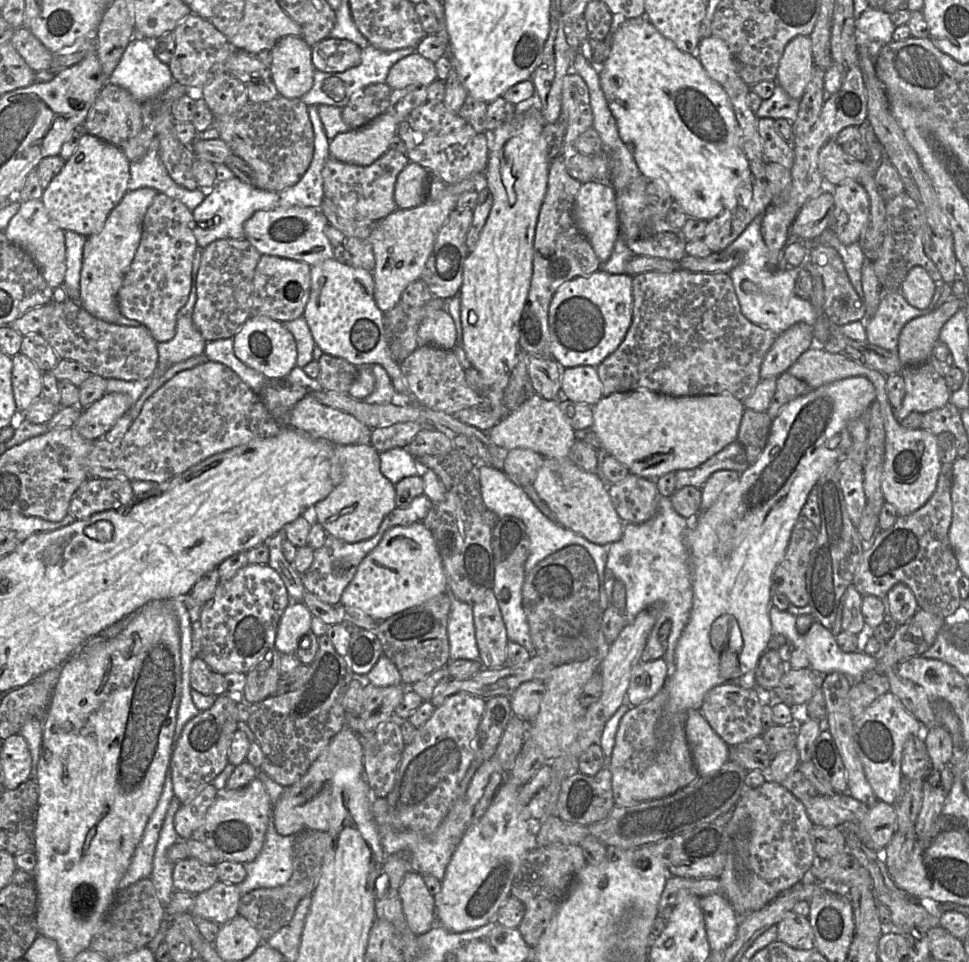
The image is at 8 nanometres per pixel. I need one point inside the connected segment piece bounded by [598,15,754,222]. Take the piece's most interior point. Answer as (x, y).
(679, 124)

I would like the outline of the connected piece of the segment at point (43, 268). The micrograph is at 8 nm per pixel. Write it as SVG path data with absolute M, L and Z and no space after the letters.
M41 199L21 201L18 212L3 231L5 236L24 249L35 261L47 284L55 291L64 282L66 273L65 231L48 215Z

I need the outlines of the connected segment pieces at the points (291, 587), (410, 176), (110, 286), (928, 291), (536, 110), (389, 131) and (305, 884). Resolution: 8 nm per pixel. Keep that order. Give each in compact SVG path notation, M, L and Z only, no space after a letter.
M279 531L271 537L266 545L269 548L270 559L268 566L275 570L281 577L291 602L302 602L306 589L302 583L302 575L300 575L291 563L289 563L282 553L282 543L284 532Z
M409 162L398 174L394 186L394 200L398 209L418 207L428 199L430 172L421 165Z
M150 187L127 191L110 212L102 230L86 238L79 294L81 306L93 317L116 323L122 315L118 305L118 291L139 246L145 213L158 193Z
M915 266L907 273L900 292L911 306L926 309L931 304L935 286L928 272L923 267Z
M535 95L515 105L515 116L493 131L488 131L488 162L482 185L490 190L493 204L479 239L464 261L461 300L461 345L471 365L477 369L488 386L487 399L503 400L503 390L510 381L519 352L519 323L530 289L533 273L534 238L539 212L548 185L550 160L547 157L543 128L546 121L540 98Z
M385 112L363 127L337 134L329 141L329 157L358 166L371 165L389 150L397 127L395 118Z
M302 831L295 835L291 878L276 888L258 888L242 895L238 914L246 918L266 942L293 918L298 903L307 896L312 896L319 883L325 854L331 844L331 836L324 831Z

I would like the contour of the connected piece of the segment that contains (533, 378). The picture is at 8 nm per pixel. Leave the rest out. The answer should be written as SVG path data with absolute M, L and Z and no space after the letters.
M529 355L530 389L547 400L559 400L564 368L555 359Z

